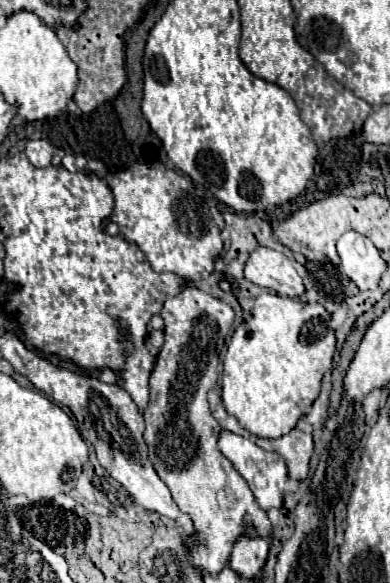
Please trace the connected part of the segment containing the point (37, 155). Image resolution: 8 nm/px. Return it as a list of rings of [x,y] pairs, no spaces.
[[[29,140],[27,148],[25,148],[25,154],[27,154],[29,162],[37,168],[49,166],[51,158],[53,158],[53,152],[55,152],[55,148],[47,140]]]

